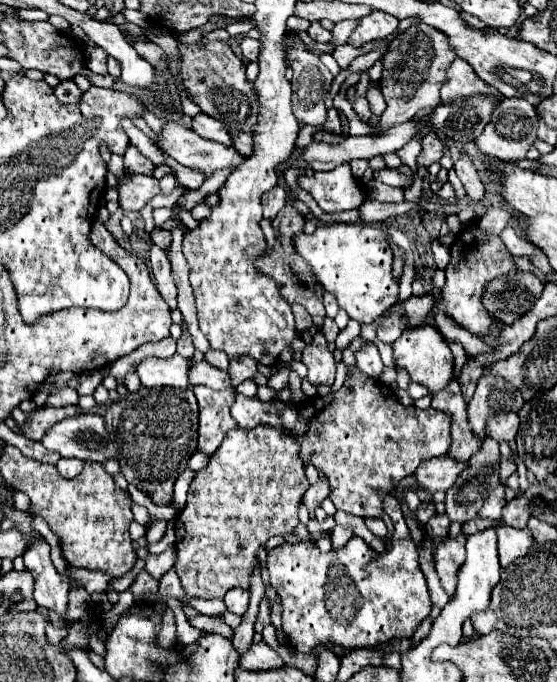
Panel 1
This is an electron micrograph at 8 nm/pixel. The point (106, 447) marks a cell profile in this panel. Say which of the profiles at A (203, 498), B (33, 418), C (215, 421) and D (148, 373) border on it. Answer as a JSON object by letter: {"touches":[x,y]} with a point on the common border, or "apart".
{"A":"apart","B":{"touches":[57,422]},"C":"apart","D":"apart"}

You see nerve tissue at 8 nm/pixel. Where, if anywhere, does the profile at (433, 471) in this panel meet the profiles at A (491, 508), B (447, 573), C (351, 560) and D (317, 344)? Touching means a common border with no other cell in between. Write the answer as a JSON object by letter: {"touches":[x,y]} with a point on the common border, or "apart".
{"A":"apart","B":"apart","C":"apart","D":"apart"}

